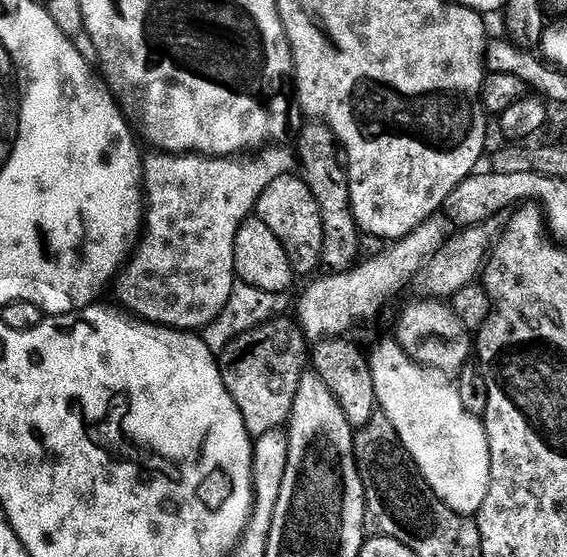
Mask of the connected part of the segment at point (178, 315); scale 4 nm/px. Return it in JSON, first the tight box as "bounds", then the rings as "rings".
{"bounds":[115,144,294,331],"rings":[[[281,144],[270,145],[256,156],[232,158],[164,152],[153,152],[150,158],[148,155],[143,162],[143,198],[147,203],[143,233],[129,261],[115,279],[117,298],[122,302],[120,305],[132,317],[143,322],[170,326],[172,330],[204,331],[205,327],[211,325],[223,312],[238,281],[235,268],[235,236],[239,228],[246,218],[256,211],[263,188],[267,188],[271,180],[279,180],[279,176],[292,174],[294,170],[294,151],[284,150]]]}

